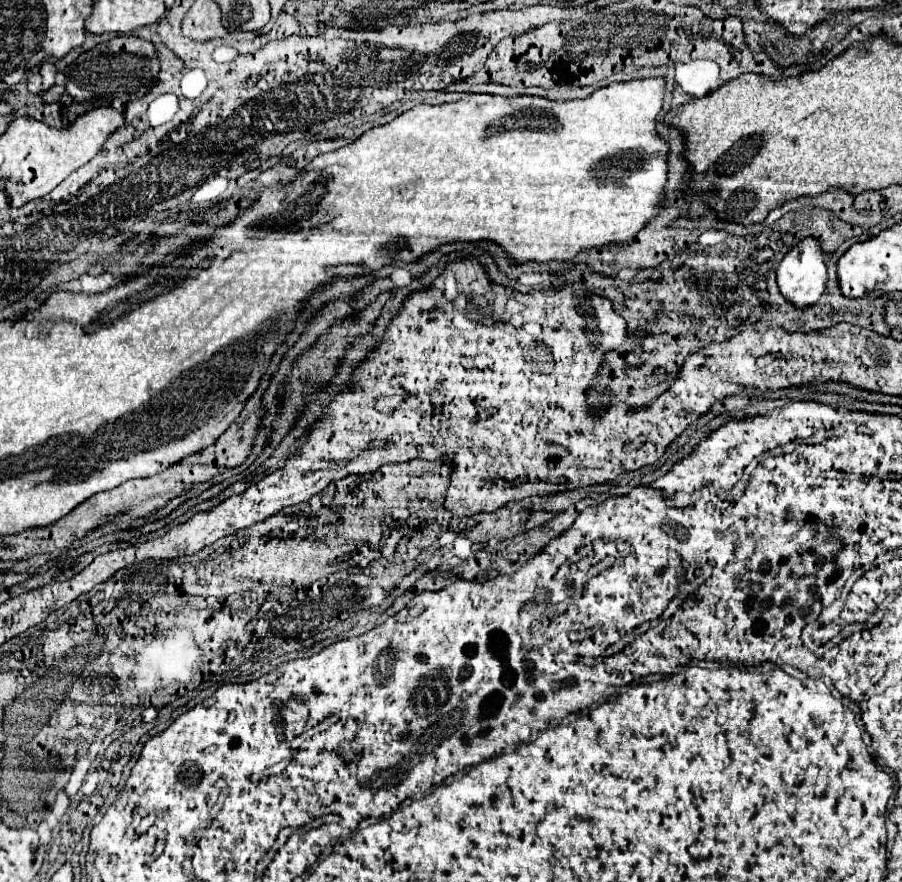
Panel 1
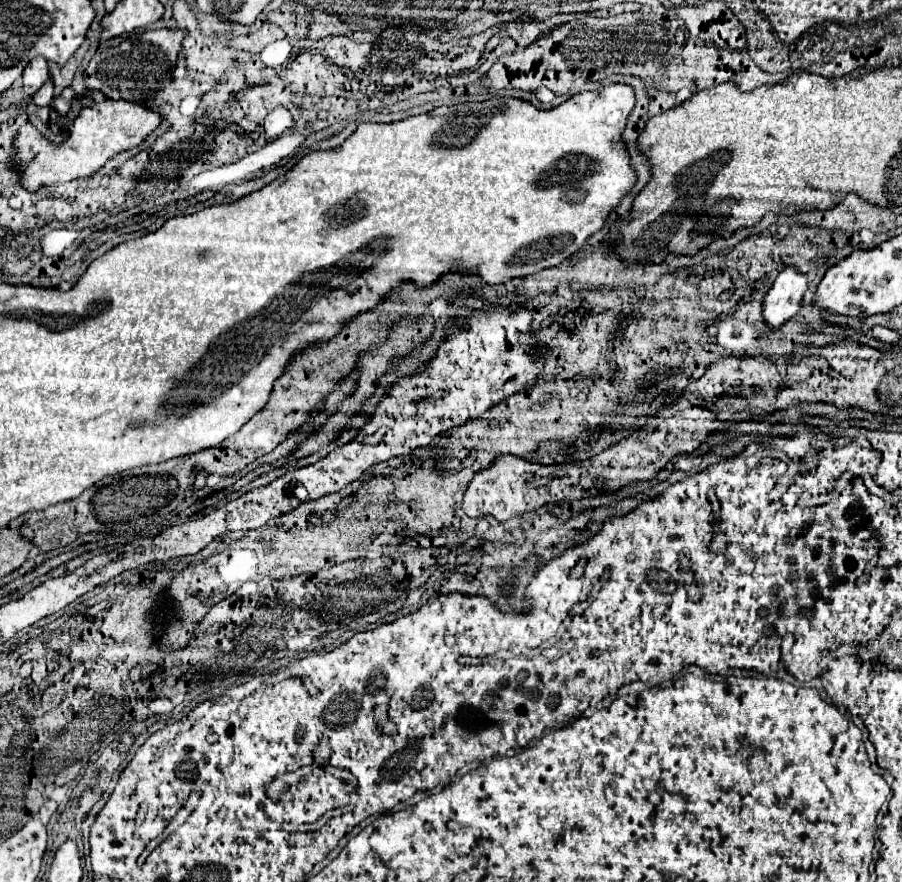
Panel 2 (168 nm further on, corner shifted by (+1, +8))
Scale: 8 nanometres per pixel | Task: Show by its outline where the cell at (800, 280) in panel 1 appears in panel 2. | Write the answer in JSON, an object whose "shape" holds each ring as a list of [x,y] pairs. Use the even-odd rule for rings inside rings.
{"shape":[[[786,266],[774,280],[772,288],[768,290],[764,298],[764,320],[768,322],[770,328],[778,328],[784,322],[788,322],[792,316],[796,316],[802,308],[802,298],[804,292],[808,290],[808,274],[802,274],[796,266]]]}

